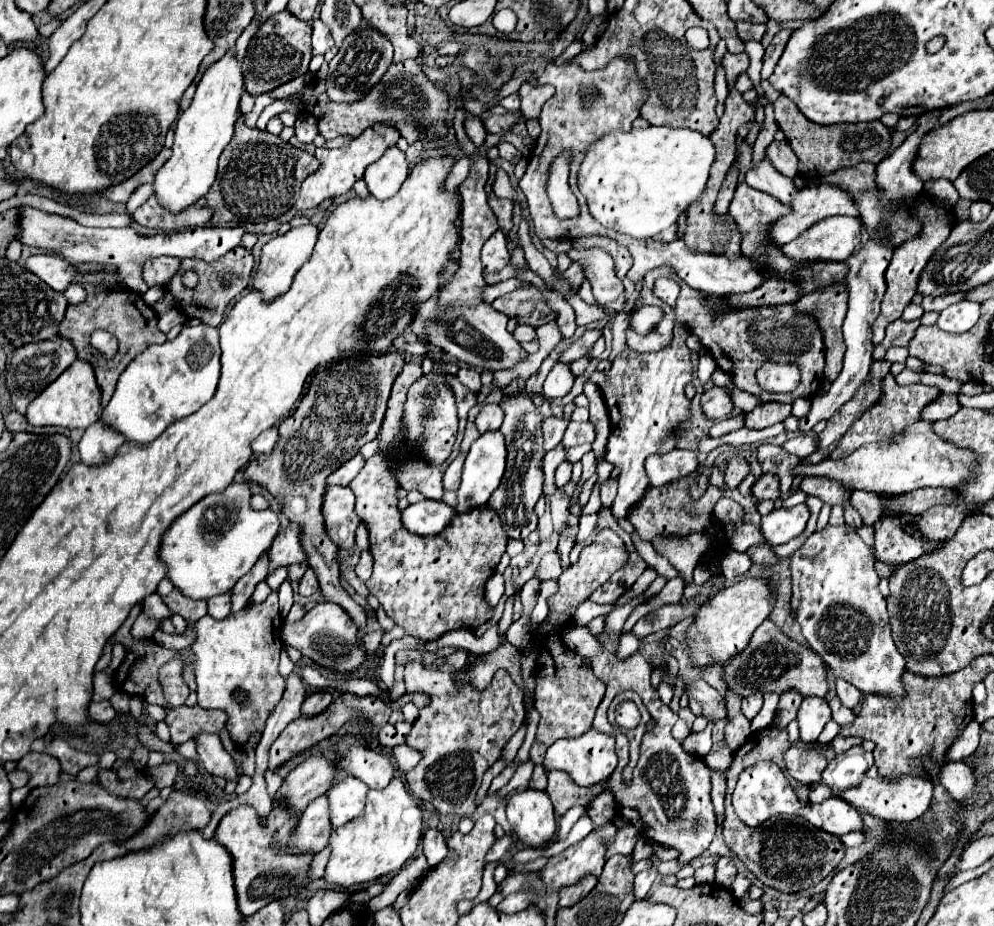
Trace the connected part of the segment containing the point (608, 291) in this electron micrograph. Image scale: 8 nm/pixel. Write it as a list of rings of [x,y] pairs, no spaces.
[[[591,247],[583,251],[571,249],[569,257],[571,261],[577,261],[583,267],[583,275],[593,287],[597,305],[603,307],[603,303],[611,303],[621,295],[623,291],[621,279],[617,279],[613,271],[613,259],[603,249],[599,247]]]

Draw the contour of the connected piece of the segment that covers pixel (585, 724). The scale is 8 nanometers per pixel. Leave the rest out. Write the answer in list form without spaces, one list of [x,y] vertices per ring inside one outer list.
[[[565,625],[551,627],[551,631],[533,633],[533,649],[537,653],[537,671],[535,671],[535,709],[541,715],[537,741],[553,745],[563,737],[577,737],[591,729],[597,705],[603,701],[607,685],[593,675],[587,667],[587,659],[571,651],[561,637],[565,635]]]

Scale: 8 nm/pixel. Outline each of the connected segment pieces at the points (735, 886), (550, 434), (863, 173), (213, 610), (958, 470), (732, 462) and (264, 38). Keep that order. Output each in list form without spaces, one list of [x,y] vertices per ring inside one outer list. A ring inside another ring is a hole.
[[[737,873],[733,883],[731,883],[731,893],[737,897],[737,899],[743,899],[743,895],[749,891],[751,887],[751,881],[743,875],[743,873]]]
[[[567,403],[567,405],[565,405],[561,419],[557,419],[557,417],[547,417],[547,419],[543,421],[543,439],[545,439],[543,449],[545,449],[545,451],[551,451],[551,449],[555,449],[555,447],[561,443],[563,433],[565,433],[565,427],[567,427],[567,423],[569,423],[569,419],[571,419],[571,413],[573,413],[573,405],[575,405],[575,403]]]
[[[859,163],[857,167],[835,171],[827,177],[821,177],[821,183],[829,183],[833,187],[841,187],[843,191],[847,191],[859,209],[865,229],[869,231],[869,235],[875,237],[875,227],[881,221],[881,209],[877,203],[875,189],[875,165]]]
[[[231,593],[229,595],[219,595],[207,601],[207,613],[213,619],[225,619],[231,613]]]
[[[917,421],[901,431],[899,437],[867,443],[853,451],[845,459],[823,459],[817,465],[799,463],[791,469],[793,477],[827,477],[839,481],[849,491],[869,491],[879,495],[901,495],[919,487],[943,487],[957,489],[961,481],[971,477],[971,471],[977,467],[973,451],[959,451],[951,443],[937,439],[931,431],[933,423]]]
[[[733,455],[727,459],[727,469],[725,469],[725,483],[729,489],[737,489],[737,485],[747,477],[749,473],[749,463],[741,455]]]
[[[281,11],[259,27],[259,31],[255,33],[247,47],[247,55],[241,61],[245,91],[251,93],[253,97],[273,91],[275,87],[287,83],[289,79],[305,75],[309,61],[311,61],[311,23],[297,19],[287,11]]]

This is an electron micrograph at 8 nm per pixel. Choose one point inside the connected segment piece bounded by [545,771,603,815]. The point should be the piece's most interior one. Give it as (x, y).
(563, 794)

